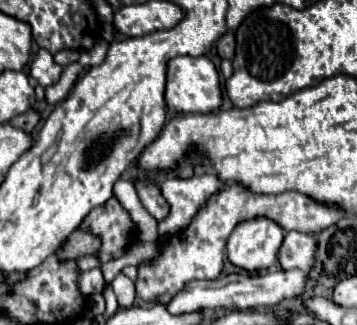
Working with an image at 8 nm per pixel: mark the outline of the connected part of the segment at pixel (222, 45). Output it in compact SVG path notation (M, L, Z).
M225 32L217 40L217 54L221 58L227 58L227 60L233 58L233 54L235 54L235 36L233 36L233 32Z

